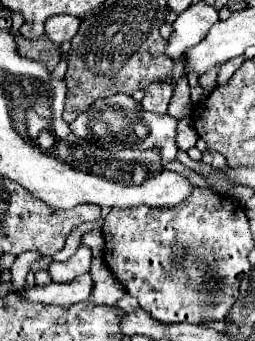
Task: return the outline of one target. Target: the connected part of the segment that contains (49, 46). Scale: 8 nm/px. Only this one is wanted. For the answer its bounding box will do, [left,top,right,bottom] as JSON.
[16,35,61,72]

